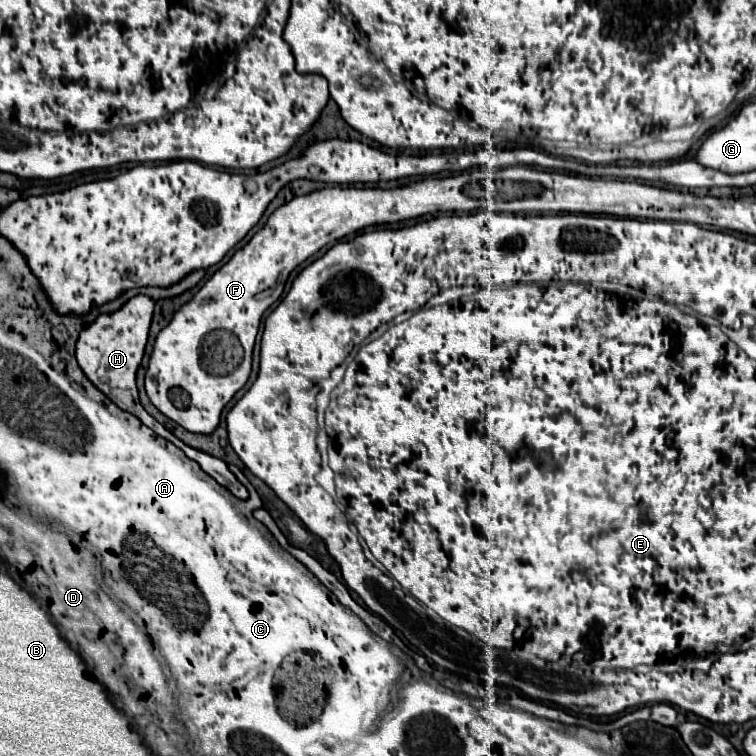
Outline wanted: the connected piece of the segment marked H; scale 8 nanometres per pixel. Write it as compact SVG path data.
M140 293L140 295L132 297L130 301L126 301L118 311L98 315L98 319L80 333L80 339L76 343L76 359L78 359L78 365L82 367L82 371L86 373L86 377L102 393L106 393L120 409L130 411L132 415L140 417L142 423L150 425L150 429L154 429L160 437L164 437L164 439L172 441L176 447L180 447L186 453L186 457L194 459L210 477L214 477L220 485L224 485L228 491L232 491L232 495L236 495L238 499L245 500L249 497L248 490L228 471L228 467L226 467L226 463L222 459L212 457L210 453L204 453L200 449L194 449L194 447L186 445L174 433L170 433L162 423L158 423L156 419L152 419L142 409L142 405L138 403L136 371L138 371L138 367L142 363L144 349L146 349L146 343L148 343L148 331L150 331L150 323L152 323L152 317L154 317L154 305L156 305L156 301L152 297Z

